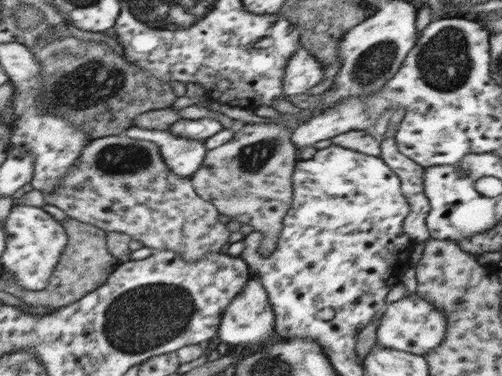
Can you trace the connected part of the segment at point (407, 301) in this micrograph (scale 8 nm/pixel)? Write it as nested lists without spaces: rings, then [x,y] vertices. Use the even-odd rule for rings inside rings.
[[[414,293],[387,304],[379,319],[376,339],[378,344],[388,349],[424,355],[440,345],[445,336],[445,327],[443,311]]]

